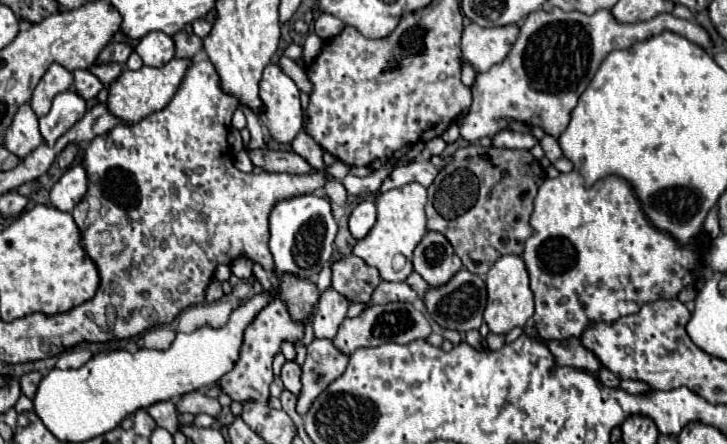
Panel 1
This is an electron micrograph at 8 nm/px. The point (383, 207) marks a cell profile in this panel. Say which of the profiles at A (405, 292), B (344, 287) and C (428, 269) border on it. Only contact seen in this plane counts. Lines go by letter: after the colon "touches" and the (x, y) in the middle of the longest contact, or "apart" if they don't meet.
A: touches (393, 281)
B: touches (368, 264)
C: touches (414, 249)

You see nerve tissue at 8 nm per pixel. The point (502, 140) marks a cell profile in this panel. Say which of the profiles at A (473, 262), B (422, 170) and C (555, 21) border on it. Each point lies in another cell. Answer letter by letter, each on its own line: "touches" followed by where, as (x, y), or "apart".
A: touches (510, 148)
B: apart
C: touches (500, 130)

